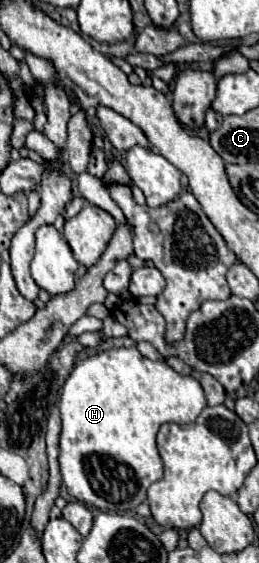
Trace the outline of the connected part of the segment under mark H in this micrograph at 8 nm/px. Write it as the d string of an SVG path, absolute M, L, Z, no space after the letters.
M113 348L99 354L87 356L77 362L71 376L67 378L59 412L63 420L61 428L61 474L69 496L91 504L107 512L133 512L141 502L145 502L147 488L161 480L163 462L155 446L155 434L161 424L177 422L189 424L207 406L201 384L191 376L177 374L165 362L153 362L133 348Z

